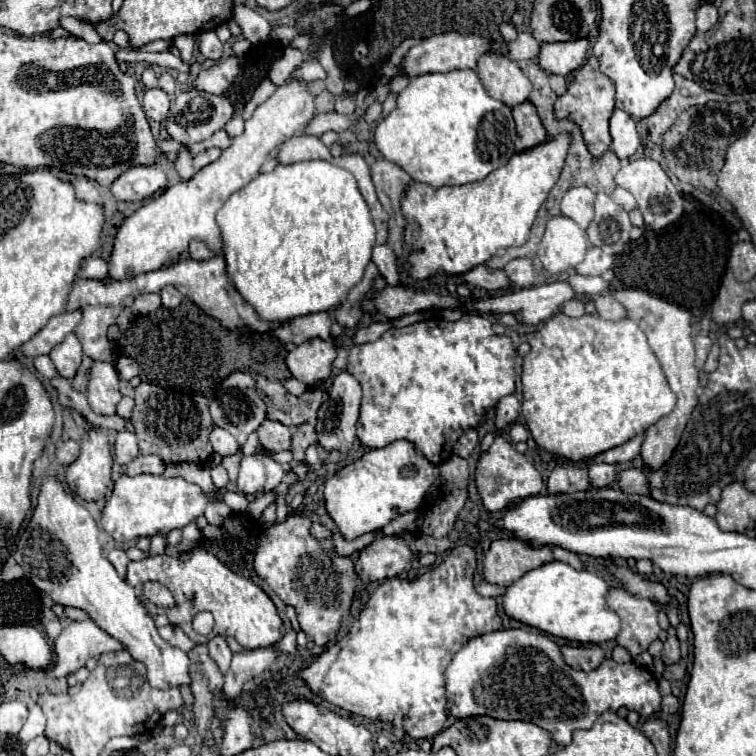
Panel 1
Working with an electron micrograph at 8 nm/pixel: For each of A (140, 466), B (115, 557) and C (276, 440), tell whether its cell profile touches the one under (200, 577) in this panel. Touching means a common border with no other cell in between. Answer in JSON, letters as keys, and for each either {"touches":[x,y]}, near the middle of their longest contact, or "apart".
{"A":"apart","B":{"touches":[126,569]},"C":"apart"}

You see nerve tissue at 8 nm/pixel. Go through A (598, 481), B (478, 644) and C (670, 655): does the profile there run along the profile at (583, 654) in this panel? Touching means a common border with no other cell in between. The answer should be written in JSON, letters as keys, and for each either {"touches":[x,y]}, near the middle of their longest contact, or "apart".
{"A":"apart","B":{"touches":[577,669]},"C":"apart"}

